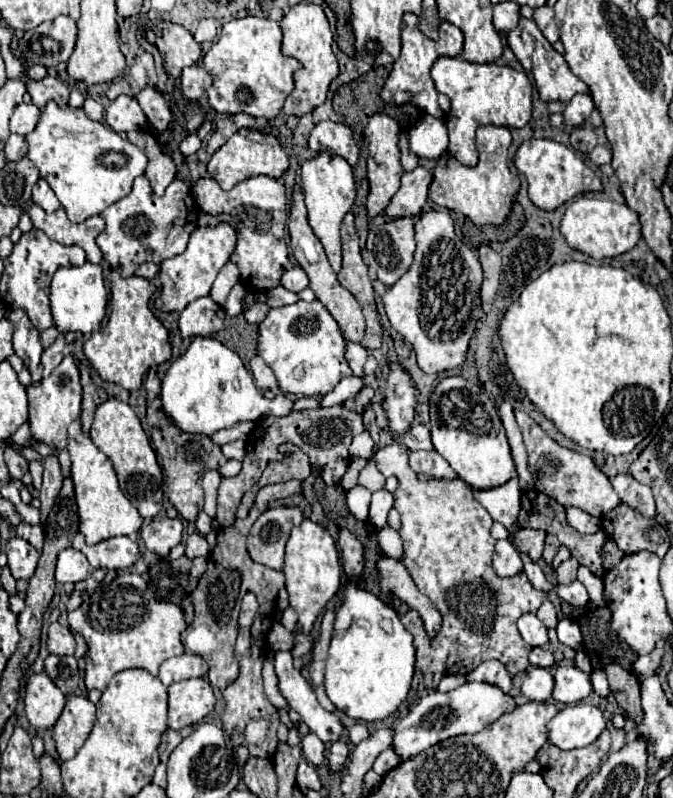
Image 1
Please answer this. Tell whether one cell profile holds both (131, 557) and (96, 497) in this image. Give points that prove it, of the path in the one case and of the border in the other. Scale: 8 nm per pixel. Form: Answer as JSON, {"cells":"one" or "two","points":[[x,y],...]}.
{"cells":"two","points":[[79,532],[85,536],[85,541],[89,545],[96,545],[111,537],[130,536],[135,538]]}

